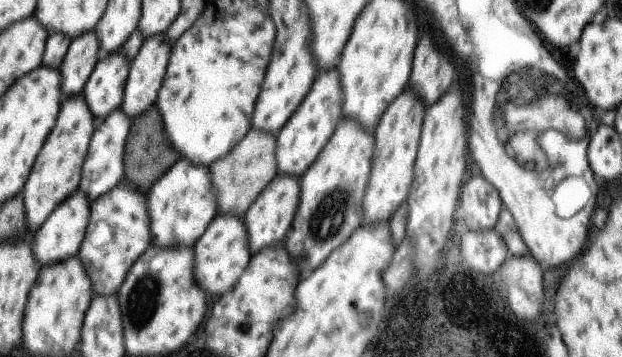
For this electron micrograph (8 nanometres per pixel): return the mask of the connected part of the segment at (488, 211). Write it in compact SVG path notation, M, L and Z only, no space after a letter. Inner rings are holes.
M474 173L460 186L460 199L457 202L458 218L464 220L470 231L493 229L501 199L492 183L480 173Z

